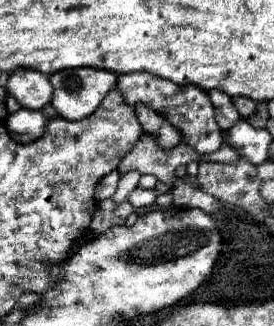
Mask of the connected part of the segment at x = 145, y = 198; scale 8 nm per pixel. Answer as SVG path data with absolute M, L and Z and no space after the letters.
M137 187L137 195L135 193L135 200L131 200L131 203L134 208L142 208L154 204L154 200L156 200L156 190Z

